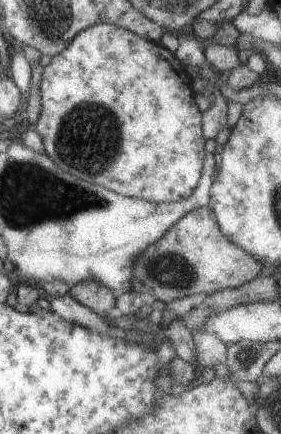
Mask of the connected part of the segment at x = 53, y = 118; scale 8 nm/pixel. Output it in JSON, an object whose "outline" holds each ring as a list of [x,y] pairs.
{"outline":[[[98,23],[88,27],[58,55],[52,56],[52,61],[42,73],[40,79],[40,97],[42,97],[42,111],[33,129],[40,135],[44,152],[60,171],[64,171],[76,179],[84,179],[88,183],[96,183],[104,189],[108,189],[118,195],[136,198],[153,203],[172,203],[180,199],[188,199],[198,185],[203,169],[203,162],[207,152],[205,151],[205,138],[202,135],[202,112],[194,100],[194,92],[191,82],[193,78],[186,67],[160,44],[139,37],[126,29],[113,24]]]}

